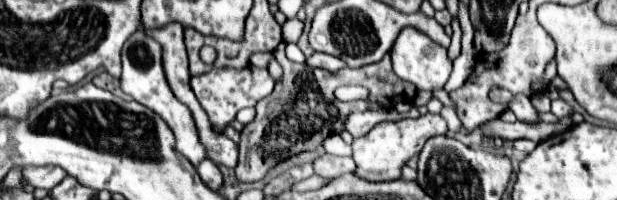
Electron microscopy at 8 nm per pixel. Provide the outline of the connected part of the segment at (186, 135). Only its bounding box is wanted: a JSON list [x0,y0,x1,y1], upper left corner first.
[120,28,206,166]

